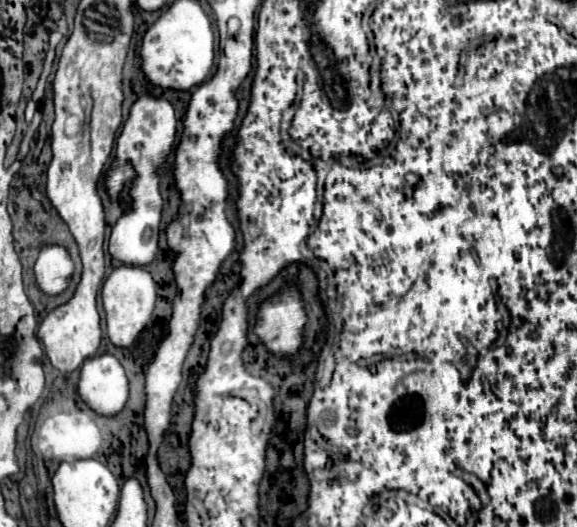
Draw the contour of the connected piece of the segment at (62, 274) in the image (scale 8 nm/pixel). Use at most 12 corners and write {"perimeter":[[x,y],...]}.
{"perimeter":[[59,245],[41,249],[35,277],[43,293],[65,291],[73,261]]}

